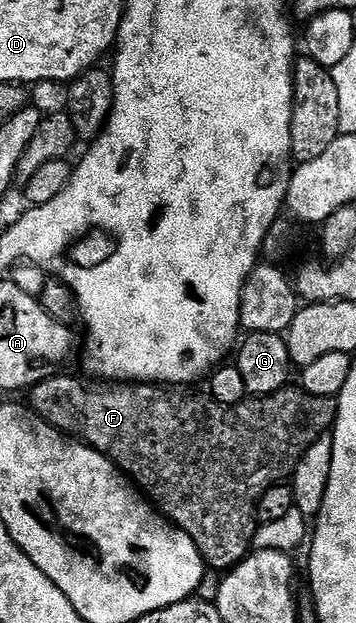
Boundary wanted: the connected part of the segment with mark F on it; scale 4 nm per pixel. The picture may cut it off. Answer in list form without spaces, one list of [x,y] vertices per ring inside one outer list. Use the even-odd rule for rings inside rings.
[[[66,372],[47,376],[30,387],[28,391],[30,409],[62,433],[69,434],[71,438],[77,438],[79,442],[91,446],[93,450],[109,458],[161,513],[165,514],[175,526],[179,526],[194,541],[203,562],[211,571],[229,571],[251,553],[254,537],[260,525],[258,520],[260,496],[264,496],[264,492],[268,492],[268,488],[272,488],[277,482],[293,479],[296,464],[300,464],[300,456],[304,456],[304,452],[308,452],[308,448],[312,448],[312,444],[316,444],[316,440],[320,440],[320,436],[333,427],[334,420],[338,417],[338,403],[335,399],[312,396],[294,384],[287,385],[285,390],[277,390],[261,396],[248,396],[240,404],[225,406],[210,397],[209,393],[197,394],[194,391],[197,389],[194,388],[175,388],[165,384],[99,384],[97,381],[87,380],[85,377],[82,377],[83,379],[69,378],[68,375],[62,373]]]

